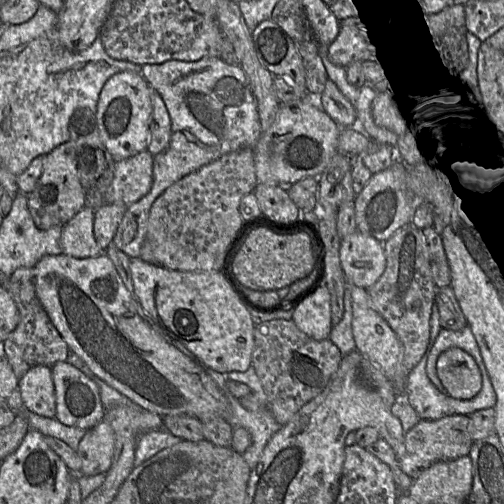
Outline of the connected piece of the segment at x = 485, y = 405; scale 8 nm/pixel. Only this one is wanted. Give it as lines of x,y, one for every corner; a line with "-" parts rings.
426,351
420,362
409,372
406,379
406,387
403,399
408,402
417,412
420,419
424,420
439,420
446,416
451,415
466,415
482,410
494,408
497,402
497,396
491,383
488,372
481,372
482,375
482,389
476,397
471,400
458,400
454,399
448,394
440,392
430,381
427,376
427,356
429,351

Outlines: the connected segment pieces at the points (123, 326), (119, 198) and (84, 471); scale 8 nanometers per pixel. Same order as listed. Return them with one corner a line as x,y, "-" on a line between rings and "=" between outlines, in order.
106,253
77,259
60,255
45,255
32,268
36,296
51,322
68,345
99,379
140,407
161,417
188,415
200,420
221,417
229,419
226,394
204,372
197,359
190,359
164,339
165,331
151,318
142,318
128,290
=
147,150
116,161
114,177
107,193
107,204
131,206
151,189
154,156
=
103,419
87,430
79,442
76,454
81,462
81,475
106,473
114,454
114,432
110,424

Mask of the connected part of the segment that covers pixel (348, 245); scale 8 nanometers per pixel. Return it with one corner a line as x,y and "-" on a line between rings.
358,230
340,241
340,263
346,280
370,288
386,269
383,243

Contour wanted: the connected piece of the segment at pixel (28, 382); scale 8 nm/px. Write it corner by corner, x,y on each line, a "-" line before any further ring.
36,365
31,367
18,381
24,410
46,418
54,418
56,413
55,390
51,367

